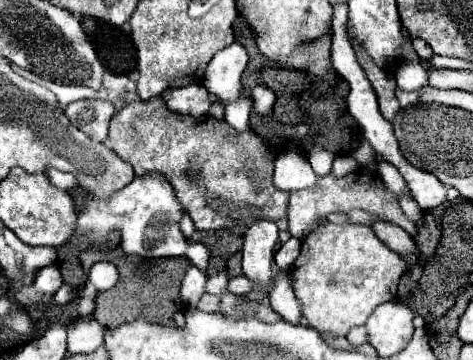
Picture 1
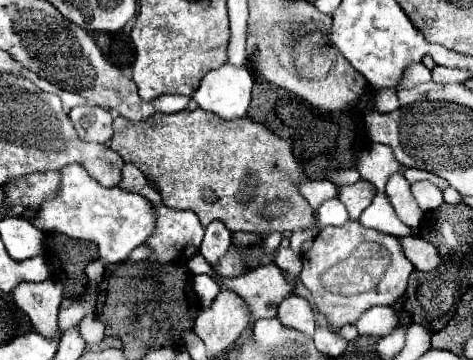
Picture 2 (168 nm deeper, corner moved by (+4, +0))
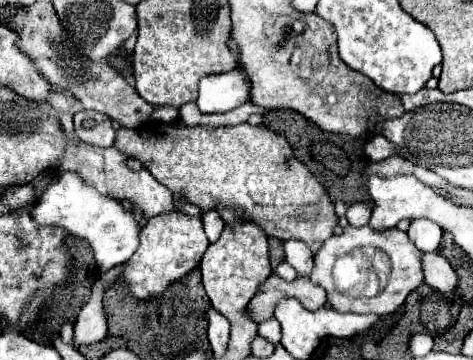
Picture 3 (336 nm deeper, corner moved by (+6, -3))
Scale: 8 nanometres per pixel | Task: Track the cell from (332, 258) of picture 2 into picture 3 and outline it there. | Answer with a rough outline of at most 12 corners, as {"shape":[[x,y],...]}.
{"shape":[[348,226],[312,282],[338,312],[386,316],[424,284],[398,228]]}

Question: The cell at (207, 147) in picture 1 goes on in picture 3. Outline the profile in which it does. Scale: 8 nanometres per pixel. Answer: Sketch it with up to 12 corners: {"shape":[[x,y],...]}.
{"shape":[[244,122],[120,128],[116,148],[226,224],[328,240],[288,140]]}

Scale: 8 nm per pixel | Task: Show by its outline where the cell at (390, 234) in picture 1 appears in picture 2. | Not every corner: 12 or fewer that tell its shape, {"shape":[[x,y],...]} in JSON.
{"shape":[[400,237],[406,259],[418,271],[440,263],[436,247],[422,237]]}

